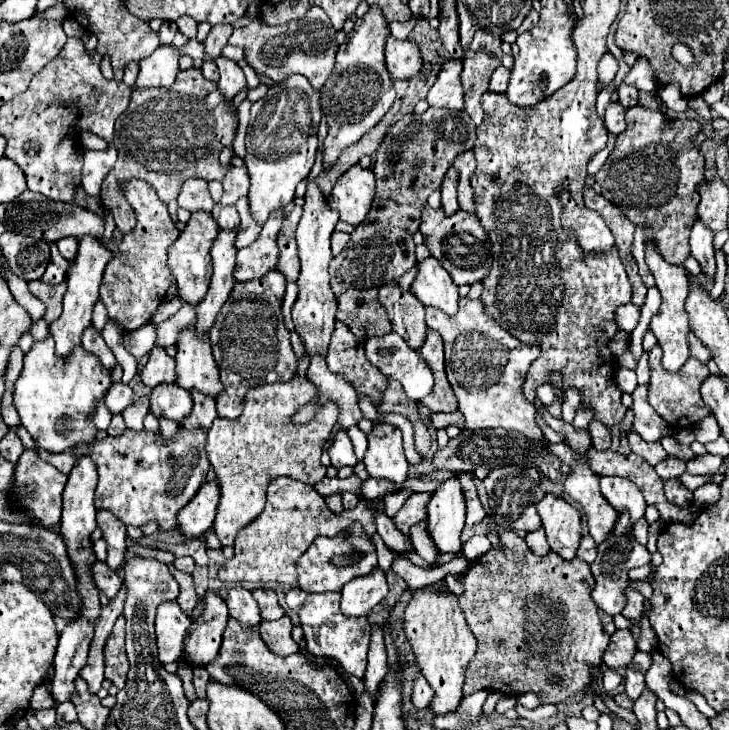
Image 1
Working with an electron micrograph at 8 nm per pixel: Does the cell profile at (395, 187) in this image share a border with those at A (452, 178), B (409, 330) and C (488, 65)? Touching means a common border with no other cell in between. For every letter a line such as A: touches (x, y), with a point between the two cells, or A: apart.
A: touches (444, 176)
B: touches (381, 303)
C: touches (470, 117)

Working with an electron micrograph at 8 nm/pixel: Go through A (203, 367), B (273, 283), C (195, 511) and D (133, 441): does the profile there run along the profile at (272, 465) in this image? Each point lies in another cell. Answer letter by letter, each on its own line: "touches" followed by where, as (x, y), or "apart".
A: apart
B: touches (247, 391)
C: touches (218, 501)
D: touches (206, 450)

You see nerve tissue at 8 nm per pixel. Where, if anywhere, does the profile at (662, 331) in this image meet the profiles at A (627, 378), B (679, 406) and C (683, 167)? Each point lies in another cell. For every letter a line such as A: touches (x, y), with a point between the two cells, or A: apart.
A: apart
B: touches (664, 366)
C: touches (658, 251)

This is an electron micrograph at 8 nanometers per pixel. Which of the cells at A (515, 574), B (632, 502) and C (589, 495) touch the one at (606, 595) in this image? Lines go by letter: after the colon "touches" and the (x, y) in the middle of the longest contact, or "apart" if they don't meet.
A: touches (593, 587)
B: touches (626, 519)
C: touches (612, 531)

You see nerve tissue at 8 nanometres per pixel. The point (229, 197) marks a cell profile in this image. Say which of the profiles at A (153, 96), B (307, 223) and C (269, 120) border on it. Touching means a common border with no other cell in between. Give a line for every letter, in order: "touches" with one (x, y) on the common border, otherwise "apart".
A: touches (225, 173)
B: apart
C: touches (249, 180)

